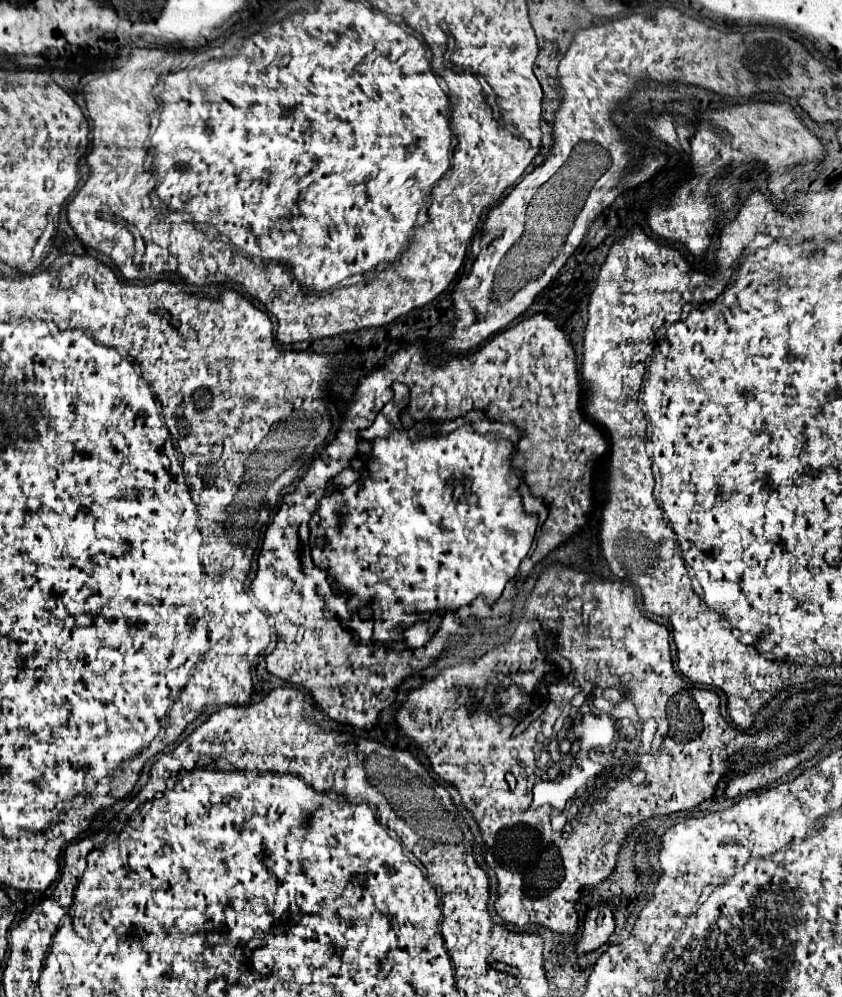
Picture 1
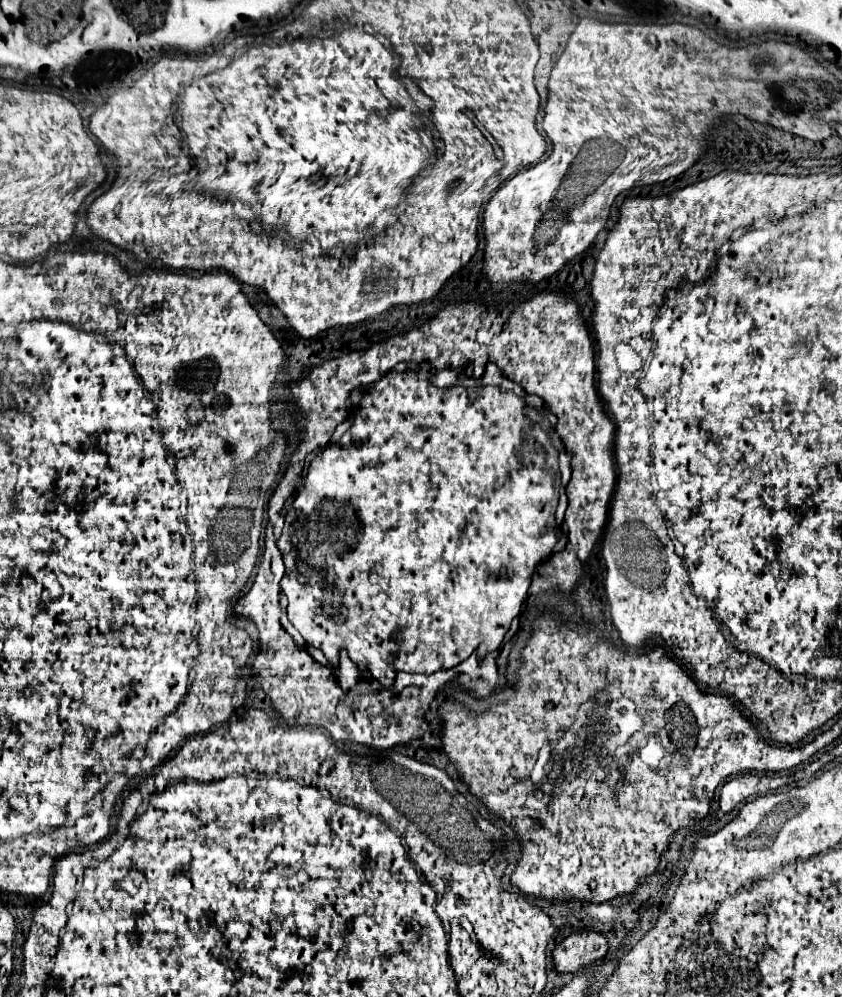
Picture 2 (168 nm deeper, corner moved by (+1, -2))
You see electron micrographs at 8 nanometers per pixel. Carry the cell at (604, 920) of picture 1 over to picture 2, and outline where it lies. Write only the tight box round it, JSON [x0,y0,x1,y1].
[553,929,607,973]

